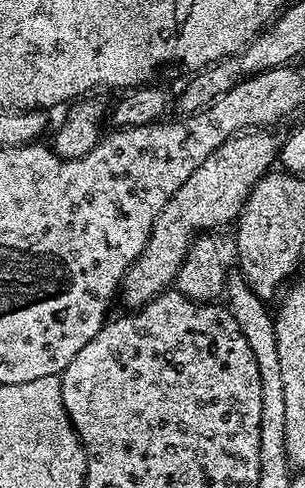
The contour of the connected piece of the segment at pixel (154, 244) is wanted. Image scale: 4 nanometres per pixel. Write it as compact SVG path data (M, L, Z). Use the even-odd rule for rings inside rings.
M254 127L249 131L239 131L229 137L174 193L156 219L152 223L152 231L148 235L148 243L144 251L130 264L128 271L122 276L120 301L127 305L127 310L137 311L147 305L160 293L167 292L174 284L174 276L178 273L180 263L184 259L187 247L195 237L214 231L217 225L237 222L238 212L250 194L250 188L261 179L263 173L275 164L278 150L283 138L277 137L274 131L266 127Z

